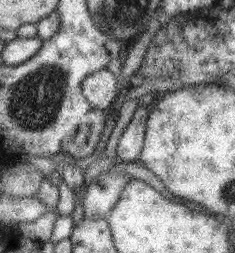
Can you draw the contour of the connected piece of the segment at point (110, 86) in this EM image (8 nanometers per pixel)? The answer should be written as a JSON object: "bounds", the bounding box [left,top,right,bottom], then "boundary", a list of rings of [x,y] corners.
{"bounds":[82,68,120,109],"boundary":[[[106,68],[87,75],[82,80],[82,96],[92,108],[106,109],[117,99],[120,90],[120,86],[116,84],[117,78]]]}

